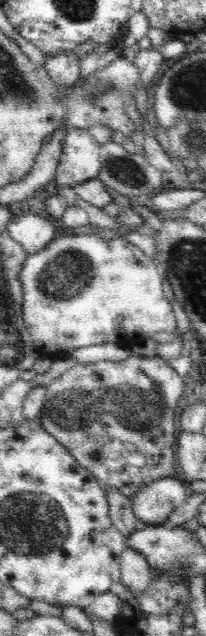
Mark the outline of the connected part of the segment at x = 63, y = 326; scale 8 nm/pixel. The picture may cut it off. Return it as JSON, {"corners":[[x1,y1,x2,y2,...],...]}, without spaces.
{"corners":[[91,229,73,231,65,231,64,233,58,233,52,242,48,243,46,248,34,254,27,254,22,268,16,272,16,277,20,281,20,287,22,287,22,320,26,325,26,330,33,338,33,343,36,348,44,348,46,352,54,354,54,352,62,352,62,354,70,354,73,350,81,349,87,346,96,346,104,343,112,343,120,345,129,351,133,346,140,344,147,338,153,338,156,333,167,332,173,334,176,332,176,317,174,317,174,311,172,311,172,305,168,298,162,291,162,277,154,265,154,261,150,259,142,250,132,245,124,238,109,238,100,237,95,235]]}

